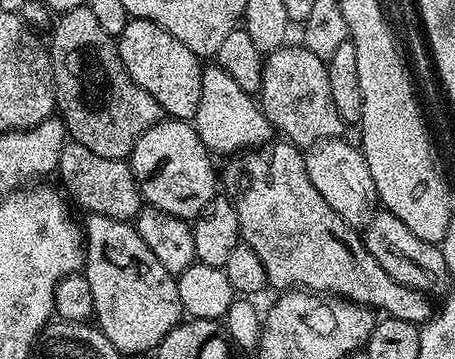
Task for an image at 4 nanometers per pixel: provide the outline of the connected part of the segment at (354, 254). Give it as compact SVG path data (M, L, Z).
M277 139L256 151L242 151L230 156L226 161L229 162L225 165L225 173L223 169L223 181L237 189L231 193L231 200L239 215L242 242L249 245L255 255L259 255L272 288L293 291L300 287L305 291L332 295L374 311L382 309L382 314L395 319L407 319L407 323L418 327L431 320L435 314L435 305L433 307L429 302L432 301L430 294L401 285L391 279L383 267L379 267L375 255L367 251L362 234L354 226L348 225L338 213L331 211L331 207L327 207L327 199L315 191L315 183L311 183L307 175L305 158L298 146Z

